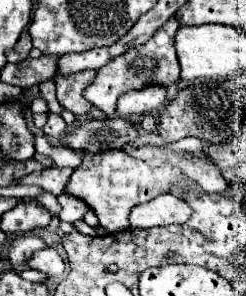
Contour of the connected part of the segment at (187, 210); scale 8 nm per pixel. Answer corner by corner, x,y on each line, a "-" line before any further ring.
170,193
160,194
150,202
138,204
130,212
130,228
152,228
168,224
184,224
192,216
192,208

